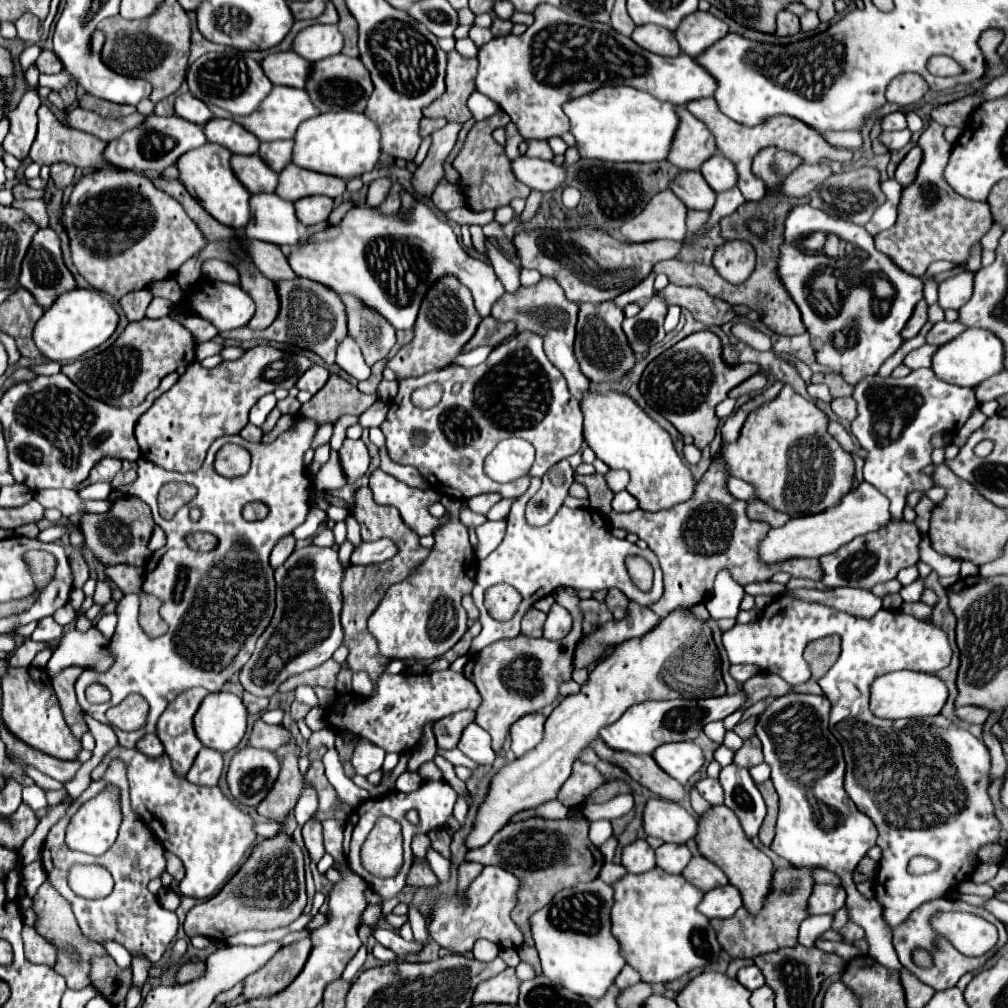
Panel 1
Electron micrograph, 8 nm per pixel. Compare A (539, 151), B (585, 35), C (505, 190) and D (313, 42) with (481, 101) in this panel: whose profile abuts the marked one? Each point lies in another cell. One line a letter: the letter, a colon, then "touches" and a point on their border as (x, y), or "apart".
A: apart
B: touches (489, 98)
C: touches (488, 116)
D: apart

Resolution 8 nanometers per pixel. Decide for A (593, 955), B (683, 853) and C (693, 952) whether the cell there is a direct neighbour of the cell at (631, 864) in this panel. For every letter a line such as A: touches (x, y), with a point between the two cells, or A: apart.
A: apart
B: touches (654, 857)
C: touches (641, 872)

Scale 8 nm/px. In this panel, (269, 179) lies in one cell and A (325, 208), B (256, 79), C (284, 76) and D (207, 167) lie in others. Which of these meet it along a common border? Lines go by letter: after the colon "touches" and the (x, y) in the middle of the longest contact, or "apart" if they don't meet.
A: apart
B: apart
C: apart
D: touches (236, 177)

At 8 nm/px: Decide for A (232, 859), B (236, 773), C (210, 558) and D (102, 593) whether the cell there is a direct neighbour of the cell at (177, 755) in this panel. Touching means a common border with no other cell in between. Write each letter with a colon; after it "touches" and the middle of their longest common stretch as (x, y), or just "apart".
A: touches (172, 767)
B: apart
C: touches (175, 698)
D: apart

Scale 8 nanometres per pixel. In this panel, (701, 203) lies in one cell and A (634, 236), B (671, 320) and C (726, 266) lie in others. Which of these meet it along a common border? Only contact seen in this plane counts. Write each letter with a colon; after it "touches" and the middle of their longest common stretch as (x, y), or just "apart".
A: touches (678, 197)
B: apart
C: apart

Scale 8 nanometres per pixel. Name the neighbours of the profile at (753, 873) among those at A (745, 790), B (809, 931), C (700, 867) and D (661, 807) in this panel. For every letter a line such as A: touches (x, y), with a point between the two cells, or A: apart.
A: touches (738, 820)
B: apart
C: touches (717, 865)
D: touches (697, 827)

